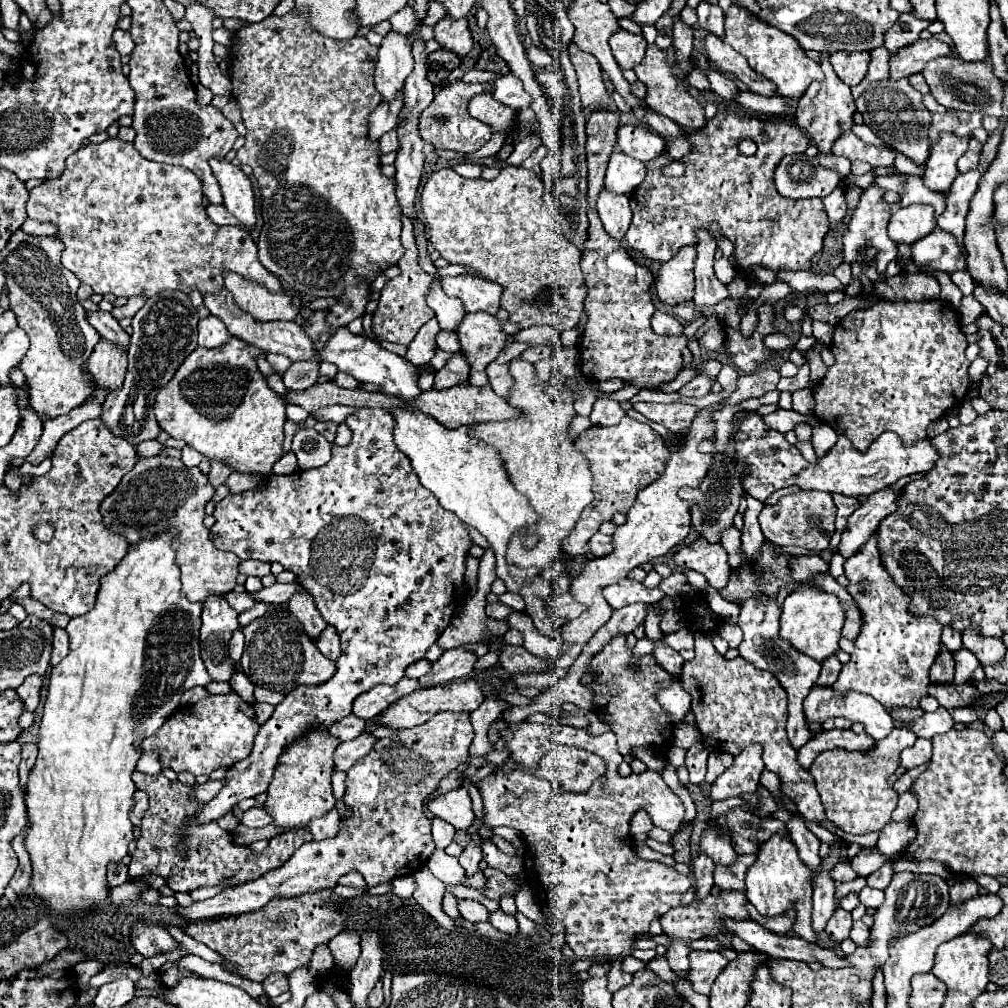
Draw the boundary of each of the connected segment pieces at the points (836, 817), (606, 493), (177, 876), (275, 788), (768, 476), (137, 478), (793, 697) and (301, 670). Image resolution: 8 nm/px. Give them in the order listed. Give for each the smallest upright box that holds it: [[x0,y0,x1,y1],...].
[[811,729,917,833],[561,417,669,557],[129,771,313,893],[265,729,341,827],[735,411,937,501],[101,457,239,601],[739,597,821,751],[241,609,335,693]]

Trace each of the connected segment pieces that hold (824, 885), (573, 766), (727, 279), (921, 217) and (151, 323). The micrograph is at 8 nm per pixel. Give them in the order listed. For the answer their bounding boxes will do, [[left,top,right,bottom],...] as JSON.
[[811,873,835,933],[537,747,605,791],[715,257,735,283],[889,205,937,243],[101,293,197,445]]

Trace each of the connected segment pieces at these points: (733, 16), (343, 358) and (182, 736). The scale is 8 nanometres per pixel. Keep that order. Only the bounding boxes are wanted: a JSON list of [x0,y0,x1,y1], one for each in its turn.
[[721,5,823,99],[305,311,421,401],[143,691,259,775]]

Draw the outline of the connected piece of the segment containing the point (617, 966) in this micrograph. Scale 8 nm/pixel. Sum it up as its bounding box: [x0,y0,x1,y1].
[607,957,633,993]

